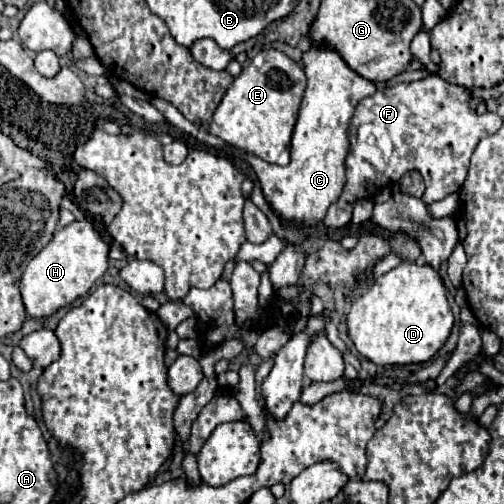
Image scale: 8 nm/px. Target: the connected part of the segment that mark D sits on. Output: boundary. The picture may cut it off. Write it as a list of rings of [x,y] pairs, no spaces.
[[[402,262],[398,268],[378,276],[372,288],[352,302],[348,312],[348,338],[354,342],[356,350],[376,366],[406,366],[428,362],[444,346],[452,324],[454,316],[440,274],[428,264],[418,266],[416,262]]]

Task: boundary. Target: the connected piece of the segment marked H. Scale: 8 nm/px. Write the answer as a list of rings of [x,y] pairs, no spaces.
[[[76,220],[64,228],[58,228],[54,238],[30,260],[22,274],[20,294],[28,318],[52,316],[56,310],[86,296],[92,284],[100,280],[108,268],[108,250],[108,242],[88,220]]]

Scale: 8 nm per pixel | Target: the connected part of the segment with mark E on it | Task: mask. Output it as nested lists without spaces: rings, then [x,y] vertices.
[[[274,48],[262,50],[248,66],[242,68],[242,74],[234,78],[218,104],[210,126],[200,128],[242,152],[250,152],[266,162],[286,166],[290,162],[290,136],[296,124],[304,88],[306,74],[298,62]]]

